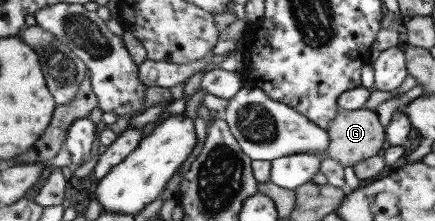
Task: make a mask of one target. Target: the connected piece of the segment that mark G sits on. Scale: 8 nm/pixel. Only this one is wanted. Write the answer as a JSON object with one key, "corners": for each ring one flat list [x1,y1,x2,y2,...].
{"corners":[[364,108,357,110,341,109,328,131,329,137,331,137,329,156,341,161,346,167,354,167,368,158,383,154,383,146,388,140,386,128,381,124,381,120,379,120,375,110]]}

